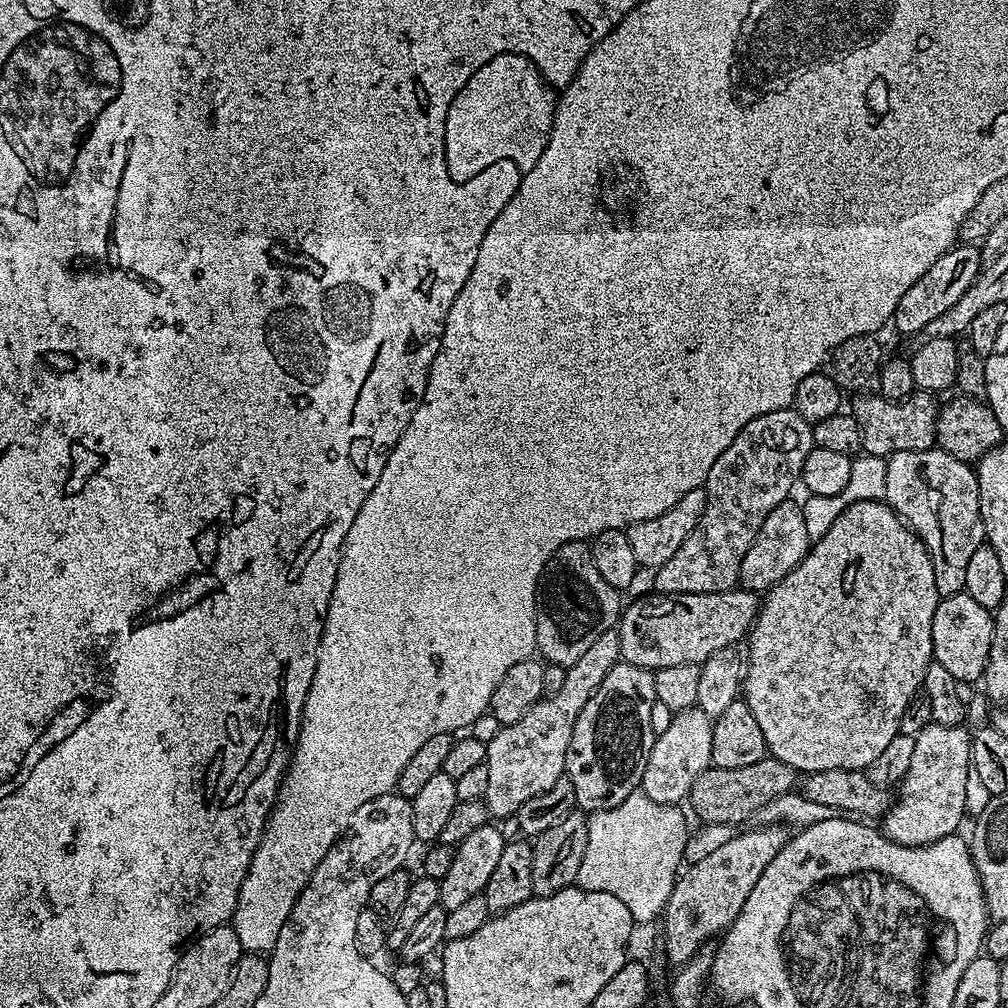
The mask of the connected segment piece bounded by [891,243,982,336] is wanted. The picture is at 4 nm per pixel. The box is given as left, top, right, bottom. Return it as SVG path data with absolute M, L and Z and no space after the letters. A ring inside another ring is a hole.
M971 243L953 246L949 252L942 254L942 258L938 258L938 262L934 262L934 266L930 266L930 270L926 270L926 274L922 274L922 278L918 278L918 282L914 282L906 294L902 294L891 323L896 324L897 330L904 336L923 333L924 327L933 318L946 314L946 310L950 310L950 306L954 306L954 302L958 302L958 298L962 298L962 294L966 294L968 287L976 281L982 269L980 258L981 249Z

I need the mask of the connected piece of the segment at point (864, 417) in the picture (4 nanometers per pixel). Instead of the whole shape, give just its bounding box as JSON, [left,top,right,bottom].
[854,391,940,456]

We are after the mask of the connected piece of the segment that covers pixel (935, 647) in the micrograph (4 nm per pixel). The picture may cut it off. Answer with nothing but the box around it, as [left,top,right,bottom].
[932,591,993,682]

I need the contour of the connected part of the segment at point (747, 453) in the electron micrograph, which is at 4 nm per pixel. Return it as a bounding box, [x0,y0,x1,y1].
[656,406,814,594]

